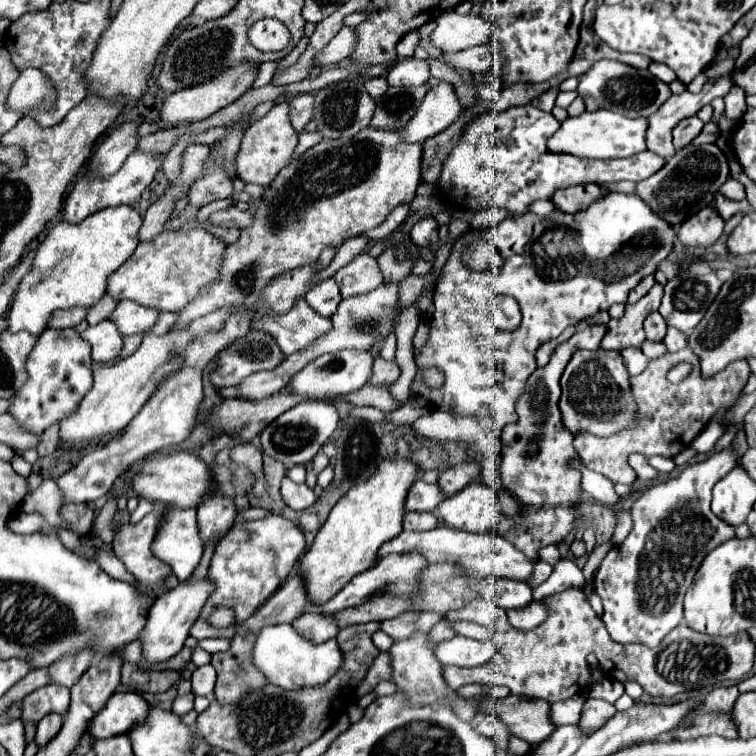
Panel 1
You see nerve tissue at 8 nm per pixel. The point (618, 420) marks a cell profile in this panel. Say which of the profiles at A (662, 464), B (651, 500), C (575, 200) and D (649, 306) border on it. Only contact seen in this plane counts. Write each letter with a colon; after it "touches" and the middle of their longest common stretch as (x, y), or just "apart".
A: apart
B: apart
C: apart
D: touches (609, 349)

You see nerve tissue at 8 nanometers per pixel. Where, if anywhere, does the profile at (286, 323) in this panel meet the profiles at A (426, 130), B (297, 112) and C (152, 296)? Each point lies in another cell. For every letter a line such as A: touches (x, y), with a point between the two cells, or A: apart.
A: apart
B: apart
C: apart

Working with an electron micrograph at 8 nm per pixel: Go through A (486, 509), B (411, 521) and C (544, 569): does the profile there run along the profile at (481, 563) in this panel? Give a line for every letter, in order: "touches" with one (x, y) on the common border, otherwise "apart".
A: touches (452, 527)
B: touches (422, 530)
C: touches (533, 572)

